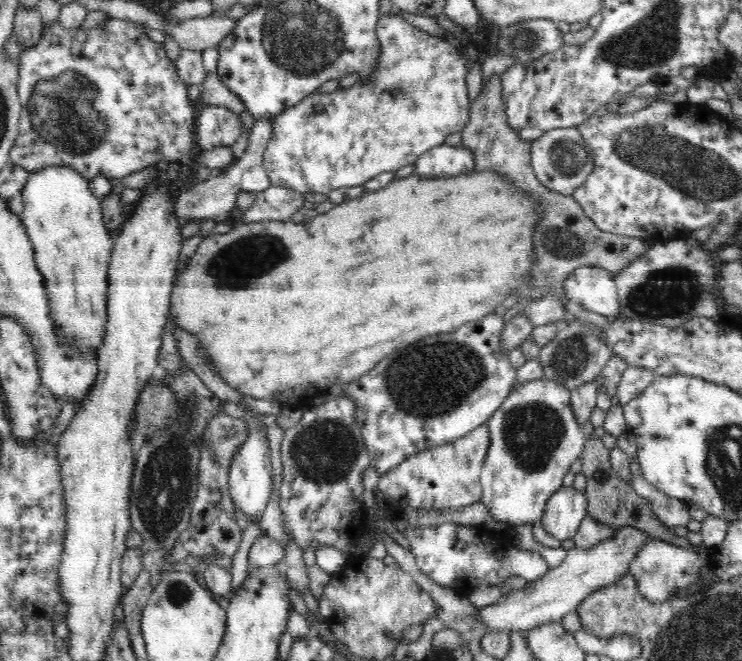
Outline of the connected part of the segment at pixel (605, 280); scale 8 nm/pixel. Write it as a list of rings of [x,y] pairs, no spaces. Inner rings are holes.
[[[581,266],[573,270],[560,289],[572,302],[606,317],[609,323],[620,318],[620,299],[614,274],[599,266]]]

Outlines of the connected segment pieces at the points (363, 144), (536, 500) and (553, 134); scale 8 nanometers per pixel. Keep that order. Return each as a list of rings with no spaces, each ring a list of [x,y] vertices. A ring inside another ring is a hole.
[[[396,12],[380,17],[376,37],[381,44],[380,58],[366,80],[358,79],[351,88],[332,94],[314,92],[274,116],[272,138],[263,154],[263,165],[273,186],[314,192],[325,199],[336,188],[363,185],[383,172],[414,165],[424,152],[444,144],[448,135],[459,133],[466,126],[471,105],[466,85],[466,53],[451,40],[420,30]],[[318,104],[322,104],[322,110],[316,110]]]
[[[545,378],[532,380],[520,388],[512,388],[500,404],[500,408],[486,422],[490,432],[490,448],[481,469],[480,482],[483,488],[481,503],[486,505],[492,518],[517,525],[541,520],[548,499],[562,488],[562,480],[570,465],[583,453],[586,438],[582,427],[576,423],[571,403],[571,391],[563,384]]]
[[[577,127],[549,130],[531,143],[531,167],[548,191],[571,195],[582,186],[593,171],[592,149]]]

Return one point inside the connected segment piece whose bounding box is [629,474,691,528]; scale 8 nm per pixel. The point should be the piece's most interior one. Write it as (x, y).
(670, 511)

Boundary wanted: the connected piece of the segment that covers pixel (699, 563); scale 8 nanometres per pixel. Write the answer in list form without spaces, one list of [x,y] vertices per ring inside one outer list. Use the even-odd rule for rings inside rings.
[[[650,536],[646,544],[636,552],[628,573],[636,577],[640,594],[653,603],[672,599],[676,592],[688,588],[698,580],[698,574],[709,567],[708,548],[701,553],[684,547],[664,542]]]

